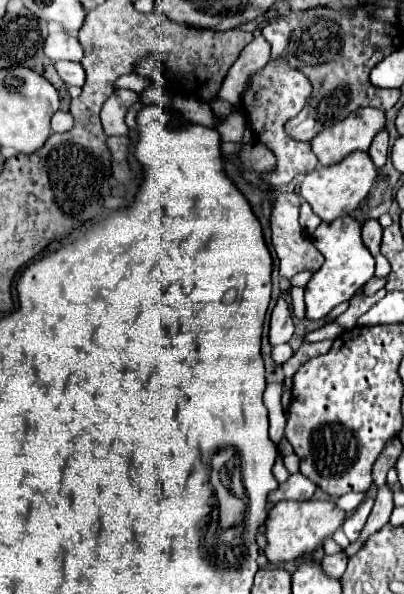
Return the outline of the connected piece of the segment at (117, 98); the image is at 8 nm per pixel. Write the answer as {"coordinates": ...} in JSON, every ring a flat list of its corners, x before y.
{"coordinates":[[118,89,104,102,100,118,104,132,108,136,126,136,128,126,124,122,124,116,132,104,139,101,139,94,127,89]]}

